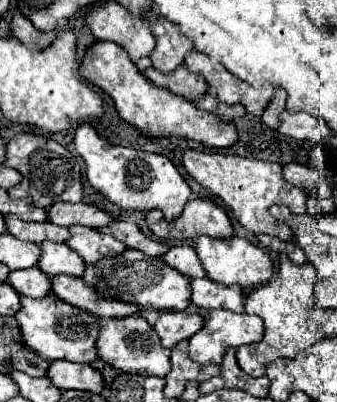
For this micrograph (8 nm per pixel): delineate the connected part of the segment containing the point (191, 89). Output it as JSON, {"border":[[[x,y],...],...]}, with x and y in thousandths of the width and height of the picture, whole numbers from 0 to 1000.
{"border":[[[531,162],[513,182],[478,182],[460,167],[442,167],[424,177],[460,211],[490,216],[513,231],[531,231],[555,246],[591,246],[614,231],[614,206],[596,187],[579,187],[567,177],[555,177],[549,162]]]}

